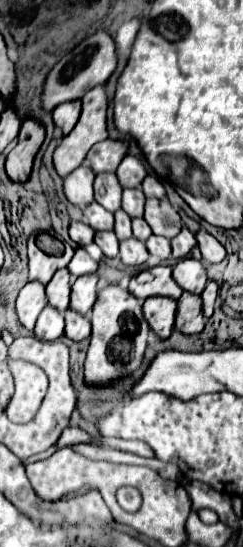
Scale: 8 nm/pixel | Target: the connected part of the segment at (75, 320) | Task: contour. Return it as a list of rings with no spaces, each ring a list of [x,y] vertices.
[[[67,309],[65,311],[65,335],[73,341],[81,341],[81,339],[89,337],[89,333],[91,333],[89,317],[85,317],[73,309]]]

